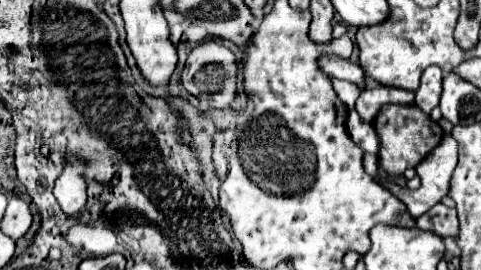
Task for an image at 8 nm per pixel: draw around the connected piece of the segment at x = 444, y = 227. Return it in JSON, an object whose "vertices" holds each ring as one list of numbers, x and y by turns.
{"vertices":[[436,204,432,210,428,210,416,220,416,226,420,230,430,230,442,238,456,236,458,232,458,218,454,208,446,208,444,204]]}

